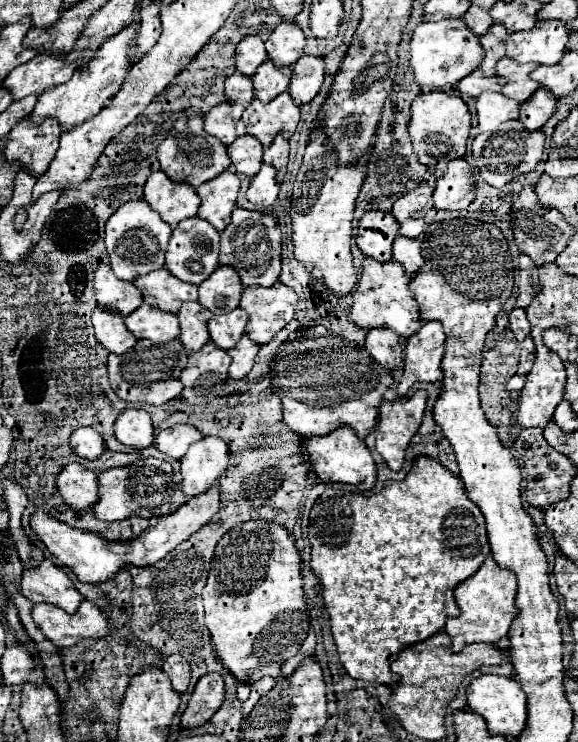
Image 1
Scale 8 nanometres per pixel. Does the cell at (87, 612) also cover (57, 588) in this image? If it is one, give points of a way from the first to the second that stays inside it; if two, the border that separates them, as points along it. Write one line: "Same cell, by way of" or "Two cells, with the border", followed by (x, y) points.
Two cells, with the border (33, 603), (51, 603), (63, 609), (66, 613), (72, 614), (78, 610), (80, 603), (85, 598)

